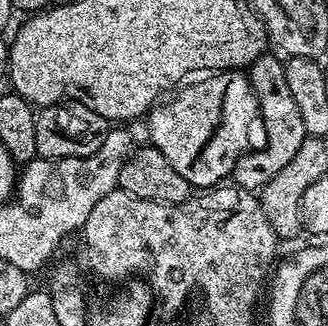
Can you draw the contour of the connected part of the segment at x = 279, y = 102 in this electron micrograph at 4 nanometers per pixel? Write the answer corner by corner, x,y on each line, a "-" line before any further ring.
265,53
253,61
246,77
251,83
256,101
259,102
258,118
263,119
263,131
267,134
267,140
263,143
260,151
248,150
243,154
235,165
233,172
234,186
243,187
246,191
255,193
262,189
289,161
293,161
297,149
301,149
301,141
308,139
305,121
301,121
301,112
297,104
293,102
293,93
285,81
284,60
278,54

